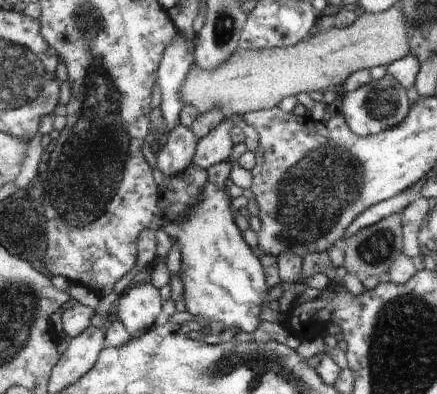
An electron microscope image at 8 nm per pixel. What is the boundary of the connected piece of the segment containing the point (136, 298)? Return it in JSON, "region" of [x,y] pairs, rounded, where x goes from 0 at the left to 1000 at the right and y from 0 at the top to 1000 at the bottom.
{"region":[[[325,716],[307,721],[286,746],[275,746],[261,805],[286,822],[302,858],[318,858],[364,812],[373,789],[375,764],[362,731],[341,716]]]}

